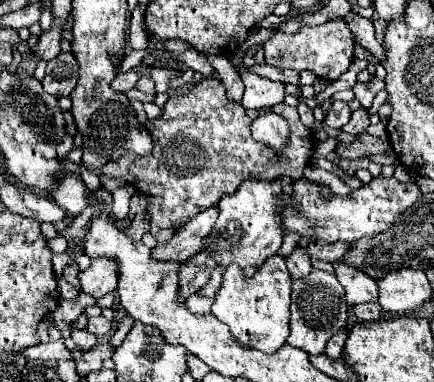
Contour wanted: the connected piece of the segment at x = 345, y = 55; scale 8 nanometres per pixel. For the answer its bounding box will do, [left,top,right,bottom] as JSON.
[263,19,355,81]

